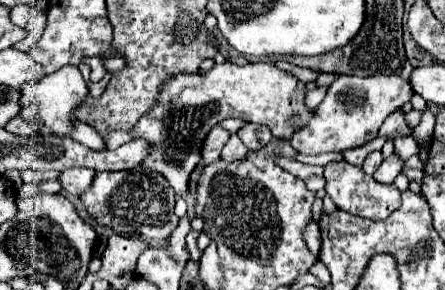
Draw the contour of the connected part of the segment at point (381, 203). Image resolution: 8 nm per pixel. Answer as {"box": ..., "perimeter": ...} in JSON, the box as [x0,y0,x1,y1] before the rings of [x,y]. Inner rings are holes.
{"box":[325,161,401,221],"perimeter":[[[347,161],[339,163],[329,163],[325,165],[325,191],[337,205],[337,209],[343,209],[351,215],[365,217],[371,221],[383,221],[387,219],[401,203],[401,191],[395,185],[383,185],[377,183],[373,177],[369,177],[361,167],[355,167]]]}

